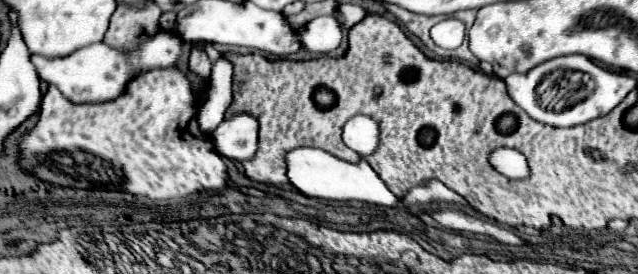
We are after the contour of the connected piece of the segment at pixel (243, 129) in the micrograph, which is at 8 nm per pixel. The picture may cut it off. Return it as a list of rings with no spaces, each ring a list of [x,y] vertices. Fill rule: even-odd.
[[[239,114],[223,120],[211,134],[217,152],[231,160],[249,160],[257,148],[257,120]]]

